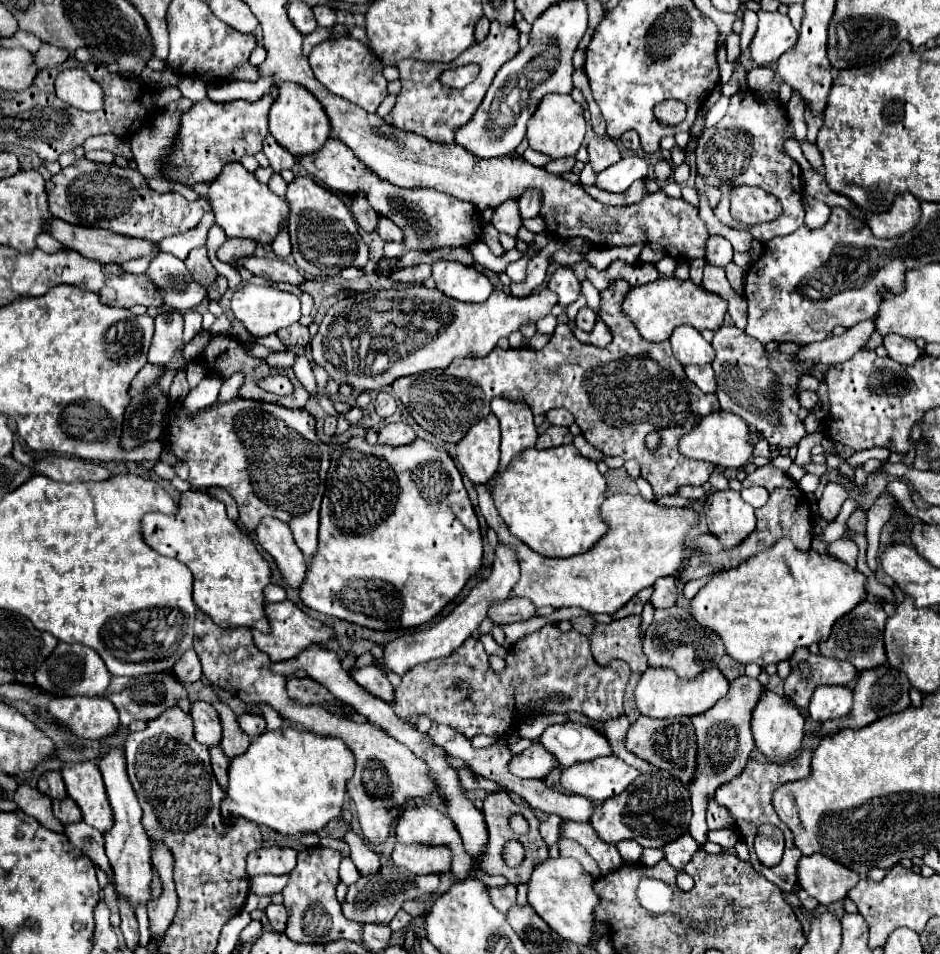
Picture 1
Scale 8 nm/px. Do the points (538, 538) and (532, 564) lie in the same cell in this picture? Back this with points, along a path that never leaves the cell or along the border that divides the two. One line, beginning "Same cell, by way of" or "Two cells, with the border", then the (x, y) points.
Two cells, with the border (495, 505), (500, 515), (504, 518), (510, 533), (545, 558), (572, 558), (574, 555), (584, 554), (592, 549)

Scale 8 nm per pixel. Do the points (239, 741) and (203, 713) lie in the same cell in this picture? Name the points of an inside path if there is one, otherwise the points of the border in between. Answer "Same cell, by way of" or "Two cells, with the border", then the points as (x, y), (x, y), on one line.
Two cells, with the border (211, 704), (214, 706), (214, 709), (216, 709), (217, 712), (219, 712), (221, 724), (223, 727), (223, 739), (221, 740), (220, 744)

